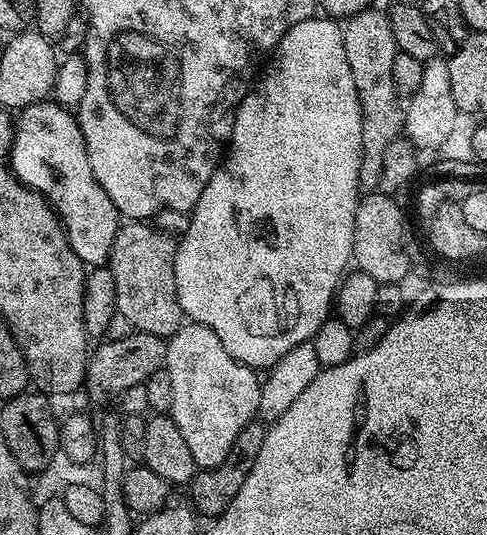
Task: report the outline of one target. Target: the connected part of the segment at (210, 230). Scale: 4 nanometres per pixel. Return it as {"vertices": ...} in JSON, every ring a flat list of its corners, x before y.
{"vertices":[[313,17,306,21,298,21,298,25,290,28,276,50,271,52,264,76,261,79,259,76,255,80,254,86,238,105,232,138,226,144,226,154,216,172,210,177,210,181,206,181,206,189,202,189,202,197,198,197,188,216,186,233,179,236,176,245,174,281,178,289,178,301,185,316,191,322,201,323,214,329,218,341,222,341,222,349,226,349,230,357,253,369,267,369,274,366,290,349,294,349,294,345,302,345,313,338,319,326,329,319,334,307,336,288,340,286,340,280,344,278,352,263,354,213,362,195,360,189,362,113,358,93,354,89,354,73,350,73,350,61,346,61,343,26,335,18,320,18]]}

